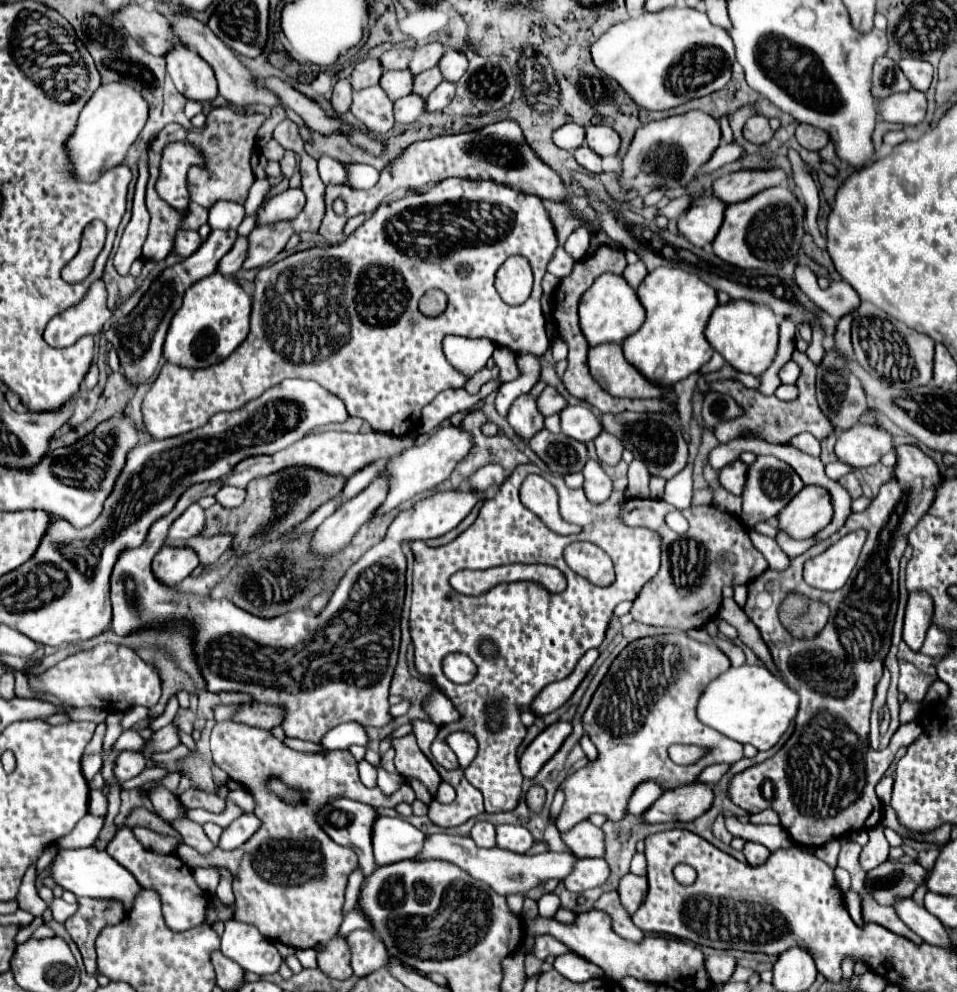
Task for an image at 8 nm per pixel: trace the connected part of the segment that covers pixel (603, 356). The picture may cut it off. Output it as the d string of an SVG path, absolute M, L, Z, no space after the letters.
M597 345L589 349L589 373L613 397L655 399L663 393L625 361L621 345Z

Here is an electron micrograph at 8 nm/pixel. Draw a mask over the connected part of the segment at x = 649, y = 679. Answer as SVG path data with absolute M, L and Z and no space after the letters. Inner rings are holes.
M681 631L631 641L611 663L583 713L583 729L595 743L599 757L561 783L565 803L555 823L559 833L567 833L591 813L619 821L627 811L629 795L647 779L659 781L665 789L675 789L693 783L707 765L731 765L743 759L741 743L703 725L695 715L705 687L729 667L729 657L715 643L693 641ZM673 743L711 747L711 753L693 765L675 765L667 753Z

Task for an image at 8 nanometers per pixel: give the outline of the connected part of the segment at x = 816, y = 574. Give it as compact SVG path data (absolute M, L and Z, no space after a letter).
M857 529L849 535L845 535L843 539L839 539L835 545L831 545L821 555L809 559L805 563L805 573L803 573L805 581L811 587L817 587L823 591L841 589L847 583L847 579L859 559L865 539L867 539L867 531Z

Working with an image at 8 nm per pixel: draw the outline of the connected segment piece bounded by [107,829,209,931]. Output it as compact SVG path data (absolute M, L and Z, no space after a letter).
M119 829L115 833L115 837L109 841L107 853L115 861L119 861L125 869L129 869L135 875L135 879L141 885L145 885L145 889L155 889L155 893L159 893L161 905L163 905L163 917L165 917L165 923L171 931L185 931L185 929L191 929L191 927L203 923L209 897L205 897L205 893L197 887L193 873L177 855L173 855L173 853L171 855L159 855L155 851L145 849L133 837L131 829Z

